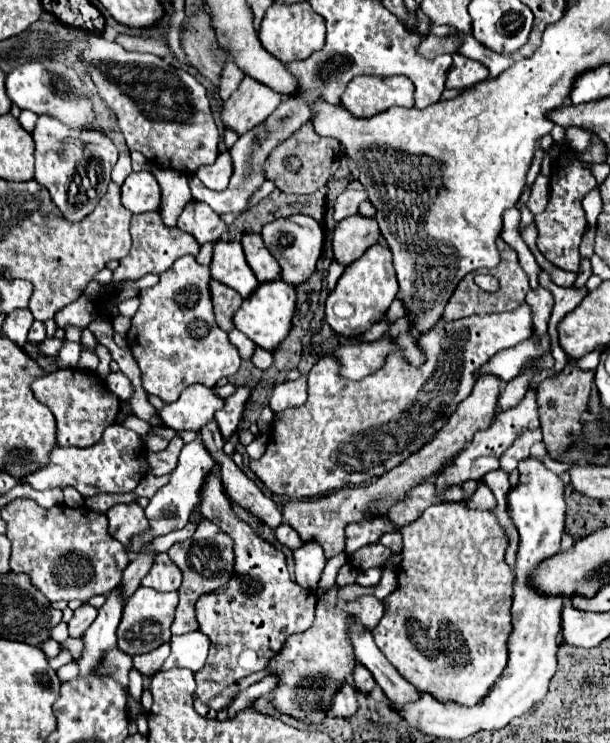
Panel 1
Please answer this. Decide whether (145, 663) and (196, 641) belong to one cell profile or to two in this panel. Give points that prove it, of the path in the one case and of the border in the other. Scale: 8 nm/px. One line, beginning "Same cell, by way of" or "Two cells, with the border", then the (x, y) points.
Two cells, with the border (160, 671), (162, 664), (164, 664), (166, 658), (168, 658), (168, 656), (171, 654), (170, 643)

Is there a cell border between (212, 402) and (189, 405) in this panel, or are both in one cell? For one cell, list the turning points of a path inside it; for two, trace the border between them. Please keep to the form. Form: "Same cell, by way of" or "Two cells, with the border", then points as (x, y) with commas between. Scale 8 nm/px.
Same cell, by way of (200, 402)

